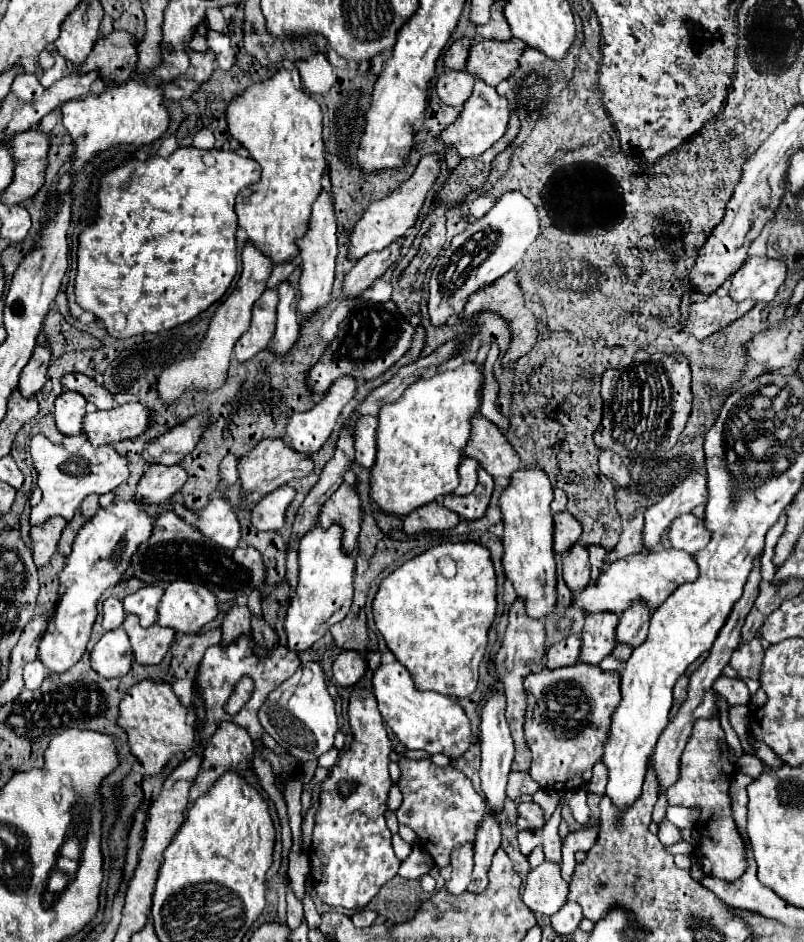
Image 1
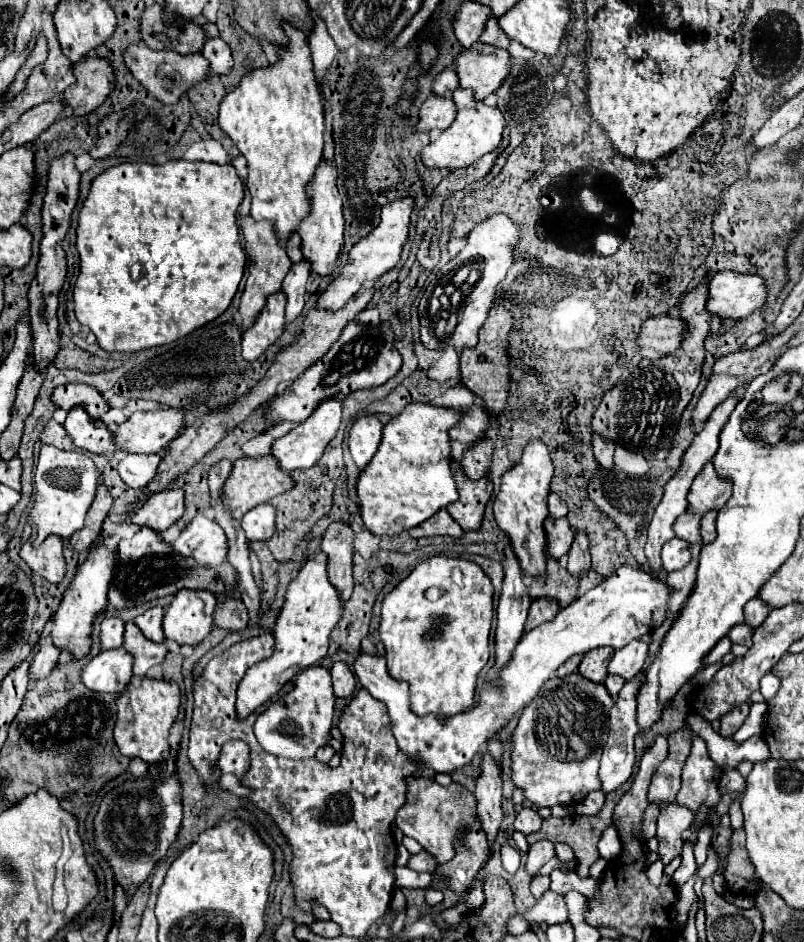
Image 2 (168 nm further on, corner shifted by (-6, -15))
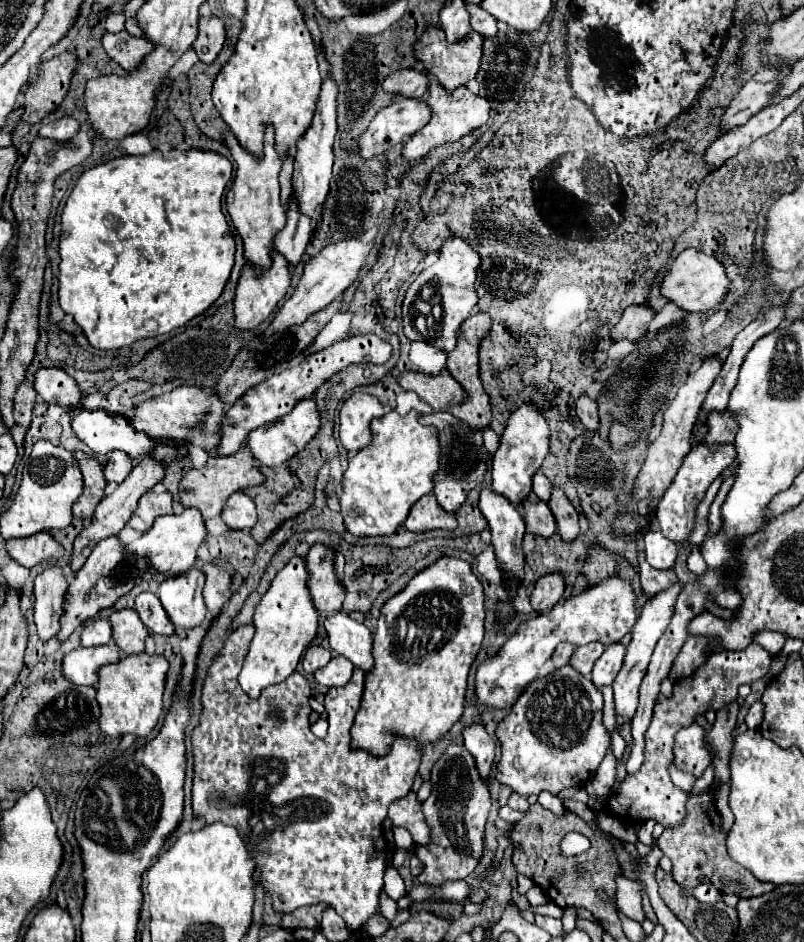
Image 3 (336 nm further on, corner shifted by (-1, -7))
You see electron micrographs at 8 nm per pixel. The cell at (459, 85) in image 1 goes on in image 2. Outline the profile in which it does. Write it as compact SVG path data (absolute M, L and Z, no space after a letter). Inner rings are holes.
M429 96L421 110L419 110L419 122L417 130L419 132L431 132L431 130L445 130L453 124L457 114L457 106L453 98L445 96Z

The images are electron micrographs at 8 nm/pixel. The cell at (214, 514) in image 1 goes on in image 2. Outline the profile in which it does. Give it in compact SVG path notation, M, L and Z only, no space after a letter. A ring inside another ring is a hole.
M197 514L171 546L179 554L191 556L207 566L223 564L229 552L225 530L203 514Z

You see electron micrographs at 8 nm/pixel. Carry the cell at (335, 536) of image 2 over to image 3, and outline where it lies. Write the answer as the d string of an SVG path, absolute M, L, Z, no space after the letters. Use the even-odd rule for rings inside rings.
M314 544L306 556L308 592L318 612L340 612L344 602L344 588L336 582L334 552Z

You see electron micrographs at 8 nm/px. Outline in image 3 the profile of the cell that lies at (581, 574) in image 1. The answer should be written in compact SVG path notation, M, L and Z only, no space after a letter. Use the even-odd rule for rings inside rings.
M552 486L552 496L548 500L548 506L554 514L558 534L562 536L562 540L574 540L574 536L578 536L580 532L580 516L572 506L572 502L568 500L568 496L560 488Z

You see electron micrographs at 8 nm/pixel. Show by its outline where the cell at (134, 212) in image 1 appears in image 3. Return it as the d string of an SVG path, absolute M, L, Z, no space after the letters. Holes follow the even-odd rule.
M152 150L150 154L142 156L122 156L114 158L110 162L98 164L78 178L72 194L66 200L66 206L62 210L62 234L60 234L60 274L58 274L58 302L60 308L74 318L74 322L82 328L84 336L94 348L100 350L114 350L114 348L124 348L130 346L132 342L140 340L140 330L144 320L154 318L158 322L158 332L156 334L166 334L174 328L184 326L198 314L206 312L210 304L222 294L224 284L230 276L230 270L234 266L234 238L230 234L230 226L226 222L226 216L222 212L222 194L228 182L232 180L232 164L226 156L212 152L212 150Z

